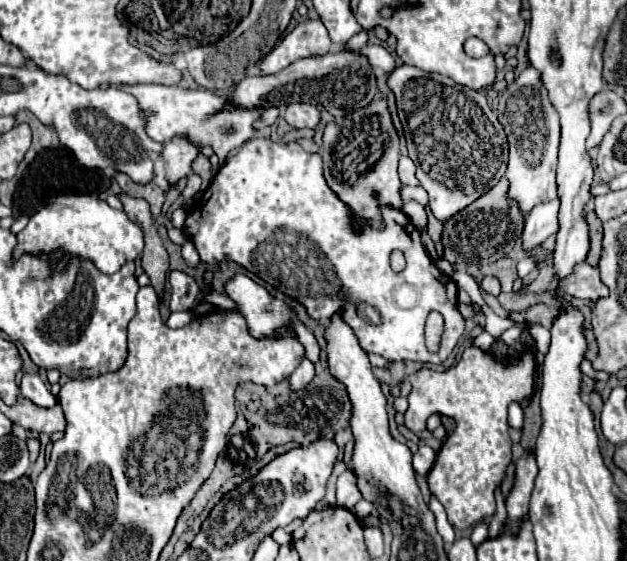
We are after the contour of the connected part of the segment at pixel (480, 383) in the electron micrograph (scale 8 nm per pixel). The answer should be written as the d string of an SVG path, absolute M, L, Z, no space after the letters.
M467 348L461 356L461 360L447 368L445 372L435 372L429 368L421 368L413 376L409 376L409 382L413 386L409 394L409 408L405 412L405 426L409 430L425 430L427 416L439 412L443 416L451 416L457 422L455 434L451 434L443 448L437 454L435 466L427 474L427 482L431 492L437 496L437 500L445 506L449 524L453 528L469 528L479 524L483 518L489 518L495 514L495 498L493 490L501 484L505 476L505 468L511 462L511 438L507 430L507 406L511 402L523 402L533 394L533 370L535 360L533 354L519 356L513 364L499 364L495 362L487 352L481 352L479 348Z

